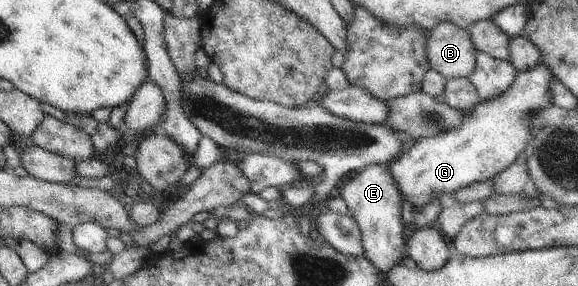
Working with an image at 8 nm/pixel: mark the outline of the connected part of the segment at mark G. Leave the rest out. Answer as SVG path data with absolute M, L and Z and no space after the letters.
M540 61L532 71L518 71L514 83L502 95L476 103L474 109L468 115L464 115L464 123L460 123L460 127L454 127L450 131L442 131L436 137L422 137L408 153L402 154L398 161L390 163L390 175L394 177L398 189L400 189L402 201L411 201L412 208L416 211L422 211L428 203L441 200L445 194L450 196L456 191L472 185L472 183L494 179L498 174L504 172L520 157L520 153L528 148L535 129L530 123L530 113L542 111L544 107L554 105L552 97L550 97L550 83L552 81L558 81L558 77L546 67L544 61Z

